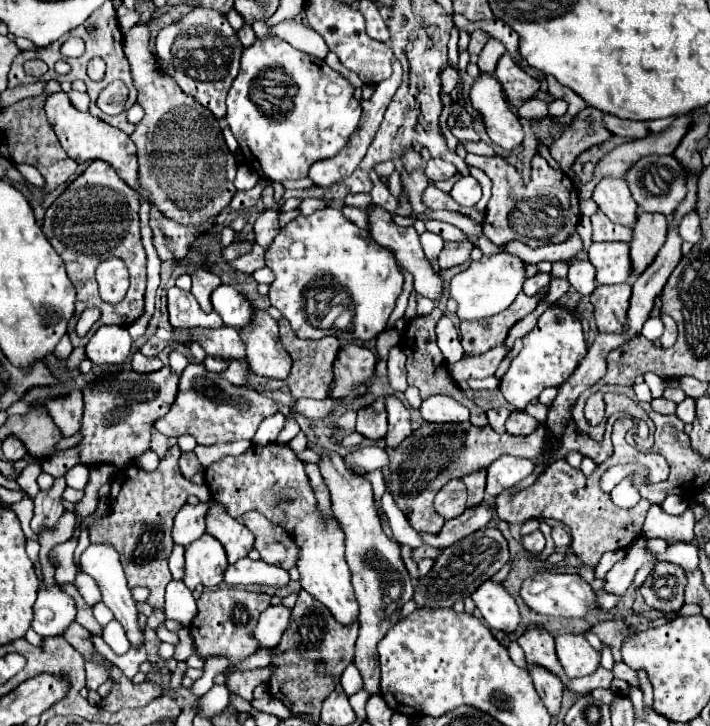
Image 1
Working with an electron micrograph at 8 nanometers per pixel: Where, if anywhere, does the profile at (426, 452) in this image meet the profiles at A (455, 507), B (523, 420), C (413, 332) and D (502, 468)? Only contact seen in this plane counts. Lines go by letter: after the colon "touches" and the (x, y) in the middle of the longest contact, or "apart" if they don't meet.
A: touches (437, 493)
B: touches (524, 435)
C: touches (476, 425)
D: touches (513, 455)

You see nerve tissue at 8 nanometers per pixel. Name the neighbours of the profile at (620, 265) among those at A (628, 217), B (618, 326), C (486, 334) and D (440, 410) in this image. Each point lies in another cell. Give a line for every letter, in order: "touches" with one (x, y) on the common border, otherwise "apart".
A: apart
B: touches (614, 283)
C: apart
D: apart

